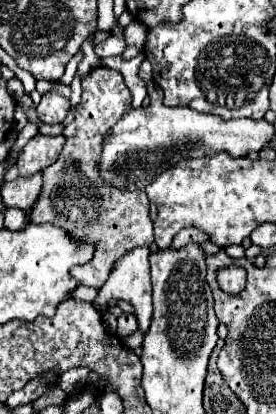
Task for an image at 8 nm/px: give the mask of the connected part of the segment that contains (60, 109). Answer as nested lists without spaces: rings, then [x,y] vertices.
[[[47,92],[43,94],[41,102],[37,104],[37,116],[45,124],[61,124],[63,118],[67,116],[71,108],[69,98],[57,94],[57,92]]]

